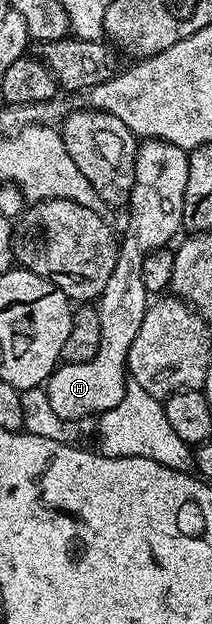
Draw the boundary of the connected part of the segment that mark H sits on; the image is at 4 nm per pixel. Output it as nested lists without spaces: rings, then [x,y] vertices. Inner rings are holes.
[[[121,234],[115,267],[96,308],[100,321],[100,339],[96,355],[88,362],[62,363],[49,375],[44,388],[54,413],[64,422],[74,423],[92,413],[104,414],[122,401],[128,384],[128,355],[134,336],[148,311],[150,293],[143,284],[142,264],[152,251],[140,251],[140,259],[132,259],[132,235]]]

